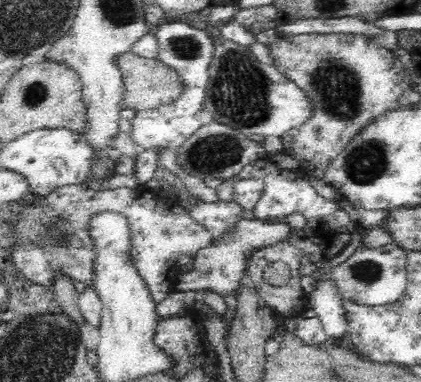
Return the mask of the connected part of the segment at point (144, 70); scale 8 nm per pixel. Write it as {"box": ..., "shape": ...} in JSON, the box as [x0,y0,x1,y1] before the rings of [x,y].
{"box":[119,51,185,111],"shape":[[[132,51],[119,55],[119,66],[123,72],[125,80],[125,99],[123,99],[123,109],[135,111],[151,111],[163,105],[173,105],[179,97],[185,93],[185,80],[181,78],[175,68],[165,64],[159,59],[145,59],[139,57]]]}

